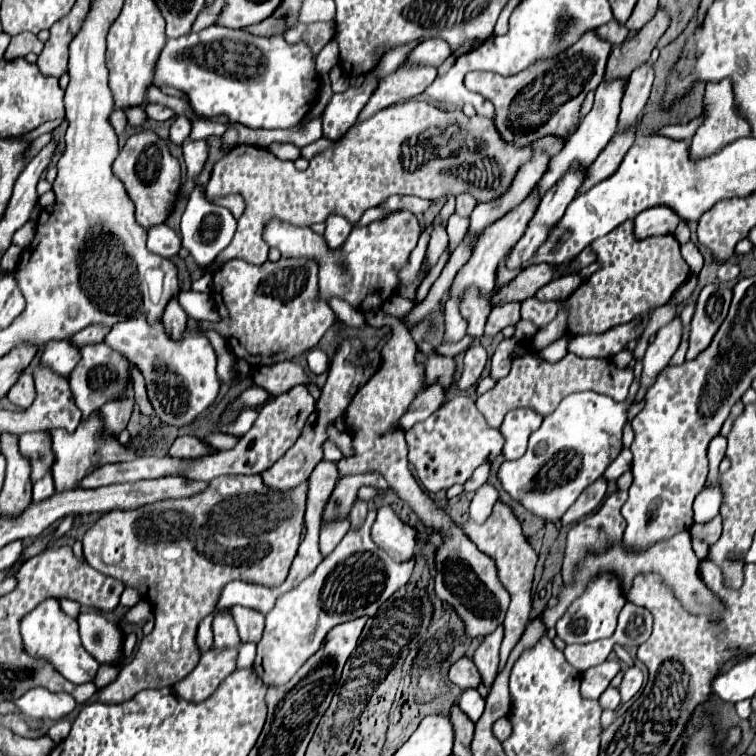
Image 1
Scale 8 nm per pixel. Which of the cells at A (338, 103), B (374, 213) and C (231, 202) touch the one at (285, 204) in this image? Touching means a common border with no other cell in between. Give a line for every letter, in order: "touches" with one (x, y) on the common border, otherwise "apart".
A: touches (347, 131)
B: touches (364, 212)
C: touches (234, 195)

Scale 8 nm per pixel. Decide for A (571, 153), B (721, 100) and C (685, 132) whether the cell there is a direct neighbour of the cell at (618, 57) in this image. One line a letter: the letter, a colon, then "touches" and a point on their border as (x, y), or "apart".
A: touches (616, 78)
B: apart
C: apart

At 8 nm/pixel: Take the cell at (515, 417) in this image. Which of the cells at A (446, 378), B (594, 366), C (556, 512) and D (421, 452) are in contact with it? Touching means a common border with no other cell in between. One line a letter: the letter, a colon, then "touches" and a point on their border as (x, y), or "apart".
A: apart
B: touches (520, 407)
C: touches (527, 443)
D: touches (503, 440)

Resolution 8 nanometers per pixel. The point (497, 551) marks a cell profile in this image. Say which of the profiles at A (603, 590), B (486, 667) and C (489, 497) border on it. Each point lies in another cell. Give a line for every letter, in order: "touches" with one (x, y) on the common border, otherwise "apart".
A: apart
B: touches (500, 647)
C: touches (488, 515)

